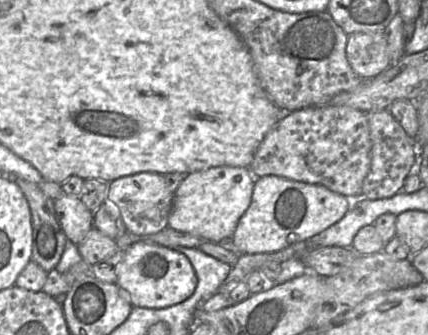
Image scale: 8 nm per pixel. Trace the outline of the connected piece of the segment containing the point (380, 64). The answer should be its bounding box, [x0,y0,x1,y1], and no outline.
[346,32,391,80]

